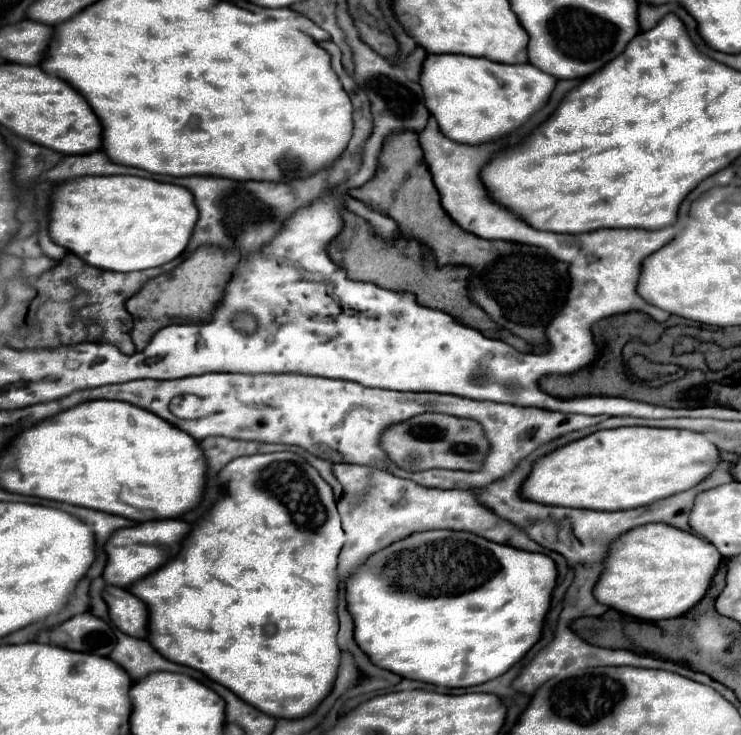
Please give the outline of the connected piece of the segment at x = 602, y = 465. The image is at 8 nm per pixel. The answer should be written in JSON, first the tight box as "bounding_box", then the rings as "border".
{"bounding_box":[523,427,719,509],"border":[[[651,427],[595,431],[539,457],[527,481],[523,481],[523,497],[561,507],[635,509],[695,487],[719,461],[717,447],[695,431]]]}

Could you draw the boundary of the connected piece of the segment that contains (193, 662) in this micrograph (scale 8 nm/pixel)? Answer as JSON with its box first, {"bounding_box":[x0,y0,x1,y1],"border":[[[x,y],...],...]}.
{"bounding_box":[129,453,345,719],"border":[[[255,453],[235,457],[219,473],[225,495],[197,521],[179,555],[129,591],[149,609],[147,641],[163,657],[207,673],[249,705],[277,719],[309,715],[333,689],[339,667],[337,647],[337,555],[345,543],[333,489],[301,455]]]}

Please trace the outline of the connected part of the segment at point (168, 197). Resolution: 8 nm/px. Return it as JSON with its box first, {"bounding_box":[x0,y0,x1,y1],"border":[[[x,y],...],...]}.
{"bounding_box":[49,175,197,271],"border":[[[133,175],[79,177],[53,187],[49,237],[97,269],[141,271],[179,257],[191,239],[197,217],[191,193],[173,183]]]}

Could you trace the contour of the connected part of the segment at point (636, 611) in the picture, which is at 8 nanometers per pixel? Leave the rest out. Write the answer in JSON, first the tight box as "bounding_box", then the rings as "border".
{"bounding_box":[593,523,721,621],"border":[[[647,523],[641,525],[639,529],[629,529],[627,533],[623,533],[623,537],[619,537],[619,541],[615,541],[615,545],[611,545],[611,553],[607,553],[607,561],[603,565],[599,581],[595,583],[593,595],[599,603],[643,621],[671,619],[677,617],[679,613],[689,611],[695,603],[701,601],[701,597],[709,589],[711,577],[717,571],[719,563],[721,555],[711,543],[695,539],[693,533],[679,531],[677,527],[669,527],[665,523]]]}

